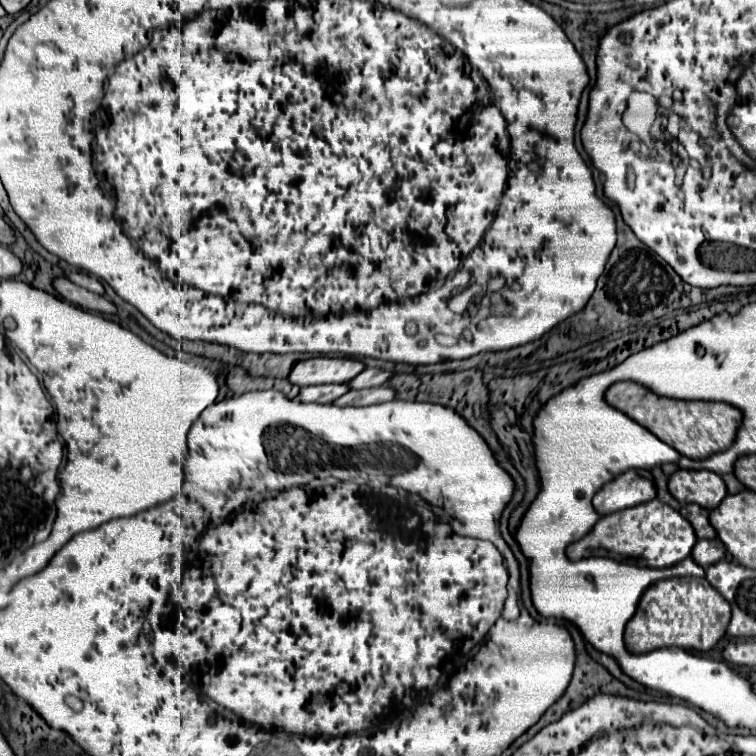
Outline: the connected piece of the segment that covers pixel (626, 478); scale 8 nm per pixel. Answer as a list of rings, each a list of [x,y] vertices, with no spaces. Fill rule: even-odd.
[[[628,470],[616,476],[616,480],[604,484],[592,504],[600,516],[606,516],[636,504],[644,504],[652,498],[656,498],[652,474],[648,470]]]

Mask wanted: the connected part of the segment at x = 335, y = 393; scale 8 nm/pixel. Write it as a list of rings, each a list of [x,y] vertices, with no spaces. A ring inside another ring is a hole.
[[[322,384],[322,386],[306,386],[300,388],[298,400],[300,402],[316,402],[316,404],[330,404],[342,394],[346,394],[350,388],[348,384]]]

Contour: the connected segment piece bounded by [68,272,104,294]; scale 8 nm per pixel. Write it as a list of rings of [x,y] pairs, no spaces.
[[[68,272],[68,278],[74,284],[78,284],[78,286],[84,286],[84,288],[96,292],[96,294],[104,294],[104,286],[100,284],[100,280],[94,278],[94,276],[90,276],[90,274],[84,274],[84,272]]]

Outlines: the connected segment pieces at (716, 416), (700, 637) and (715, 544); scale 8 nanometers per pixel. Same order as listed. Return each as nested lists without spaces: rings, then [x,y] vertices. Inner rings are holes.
[[[616,382],[606,390],[606,402],[636,420],[640,426],[656,434],[662,442],[672,446],[686,458],[708,458],[716,452],[728,450],[742,424],[742,412],[726,402],[684,402],[658,396],[636,382]]]
[[[668,578],[652,584],[640,598],[636,614],[626,624],[624,642],[632,654],[678,646],[692,652],[710,650],[726,632],[730,604],[708,584],[706,578]]]
[[[714,538],[714,540],[698,540],[694,544],[694,550],[692,550],[692,558],[696,560],[696,564],[700,564],[702,568],[708,568],[712,564],[716,564],[718,560],[724,558],[724,544]]]

